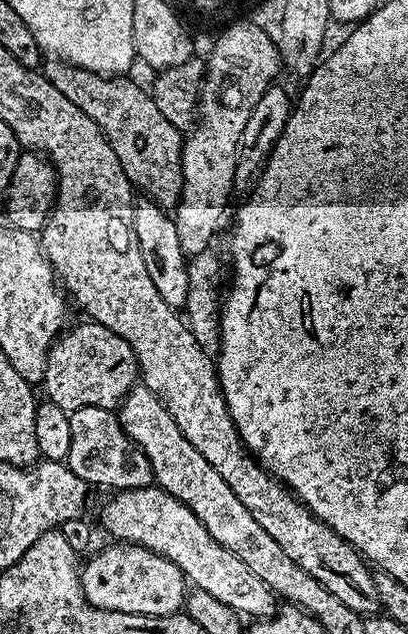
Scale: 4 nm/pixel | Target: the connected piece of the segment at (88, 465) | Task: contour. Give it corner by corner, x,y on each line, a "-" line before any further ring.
75,407
69,412
72,441
68,444
66,466
91,488
111,487
111,492
131,491
154,483
148,457
124,433
117,414
109,407

